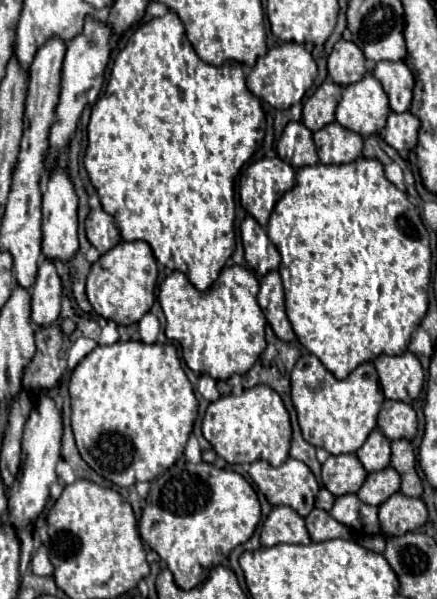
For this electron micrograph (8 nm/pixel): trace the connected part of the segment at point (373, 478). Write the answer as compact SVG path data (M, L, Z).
M389 465L381 471L369 473L363 487L357 491L357 497L367 505L381 505L383 501L387 501L387 497L399 491L399 485L401 485L401 477Z

